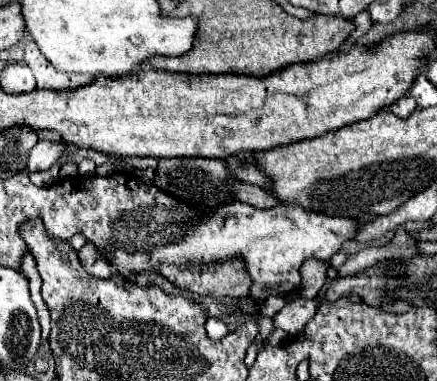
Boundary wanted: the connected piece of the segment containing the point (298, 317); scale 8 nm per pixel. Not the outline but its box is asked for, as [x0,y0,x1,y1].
[272,298,318,334]

